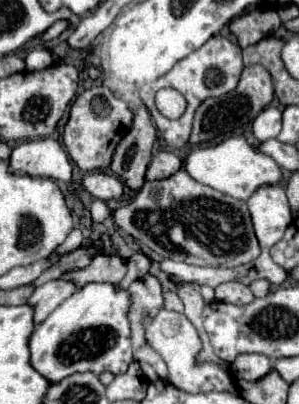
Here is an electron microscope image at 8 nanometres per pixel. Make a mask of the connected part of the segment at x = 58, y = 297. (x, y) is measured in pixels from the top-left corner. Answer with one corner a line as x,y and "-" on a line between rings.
54,279
54,281
44,283
42,287
36,287
32,297
28,299
28,303
34,305
34,321
42,323
74,291
76,291
76,285
64,279

